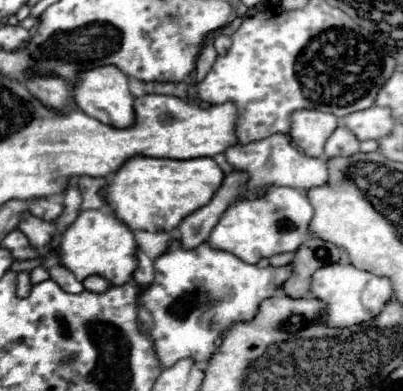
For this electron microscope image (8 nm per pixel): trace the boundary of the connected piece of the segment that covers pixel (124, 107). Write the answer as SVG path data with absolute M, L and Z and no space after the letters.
M102 66L96 70L86 70L78 74L78 82L72 88L72 96L82 112L100 120L102 124L114 128L130 128L136 120L134 96L128 90L128 76L116 66Z

